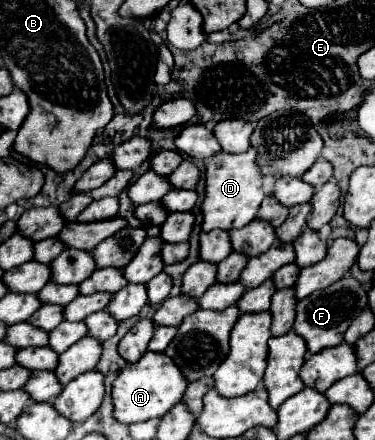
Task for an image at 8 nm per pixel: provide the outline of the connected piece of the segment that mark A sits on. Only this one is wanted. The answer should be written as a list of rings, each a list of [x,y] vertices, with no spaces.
[[[146,352],[134,364],[128,364],[112,386],[112,400],[114,400],[114,418],[122,424],[144,422],[152,418],[160,418],[174,404],[182,400],[182,392],[186,392],[188,380],[178,372],[178,366],[164,354],[164,352]]]

